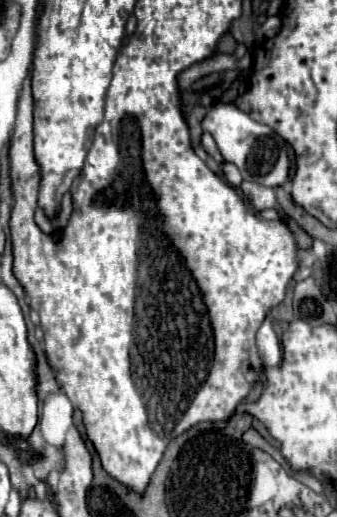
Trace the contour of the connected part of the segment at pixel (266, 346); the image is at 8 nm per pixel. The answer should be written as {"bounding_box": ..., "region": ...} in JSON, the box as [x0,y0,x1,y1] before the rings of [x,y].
{"bounding_box":[257,319,283,367],"region":[[[269,319],[257,331],[257,347],[259,347],[259,355],[261,355],[265,367],[275,367],[283,361],[281,341],[279,341],[277,333],[273,331]]]}

